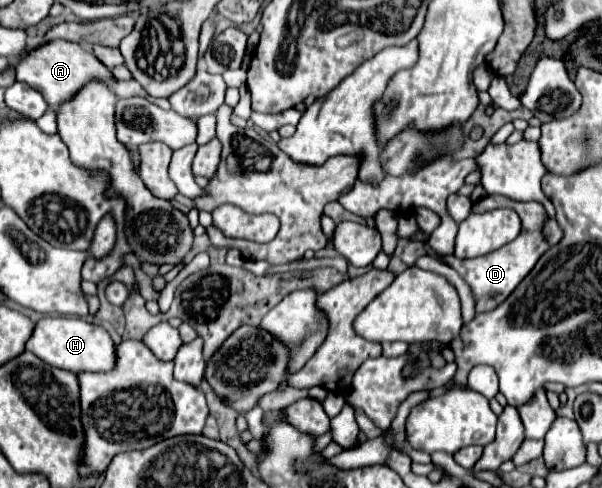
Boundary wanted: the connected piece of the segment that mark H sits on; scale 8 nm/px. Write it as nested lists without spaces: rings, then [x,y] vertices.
[[[42,318],[28,344],[26,350],[36,354],[46,364],[52,364],[62,370],[78,372],[110,372],[112,364],[116,364],[116,344],[112,342],[110,334],[96,324],[88,324],[82,318]]]

